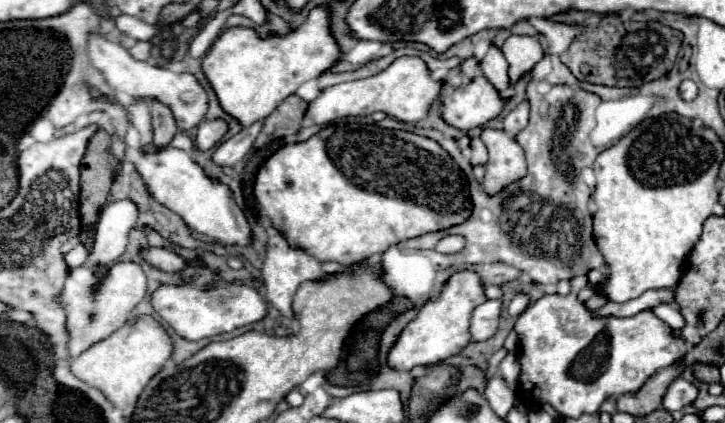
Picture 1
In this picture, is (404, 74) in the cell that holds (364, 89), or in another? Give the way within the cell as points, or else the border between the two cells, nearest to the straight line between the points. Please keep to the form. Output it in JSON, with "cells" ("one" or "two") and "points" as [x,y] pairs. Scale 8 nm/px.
{"cells":"one","points":[[384,79]]}

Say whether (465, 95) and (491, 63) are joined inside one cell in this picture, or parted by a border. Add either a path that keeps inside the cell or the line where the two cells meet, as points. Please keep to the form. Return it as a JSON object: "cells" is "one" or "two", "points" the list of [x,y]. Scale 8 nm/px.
{"cells":"two","points":[[480,74],[483,74],[486,78],[488,78],[488,80],[500,92],[508,94]]}

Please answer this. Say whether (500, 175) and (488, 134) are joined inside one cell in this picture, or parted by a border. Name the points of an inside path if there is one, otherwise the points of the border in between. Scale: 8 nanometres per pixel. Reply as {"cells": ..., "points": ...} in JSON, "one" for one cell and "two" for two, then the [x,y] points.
{"cells":"one","points":[[501,151]]}

